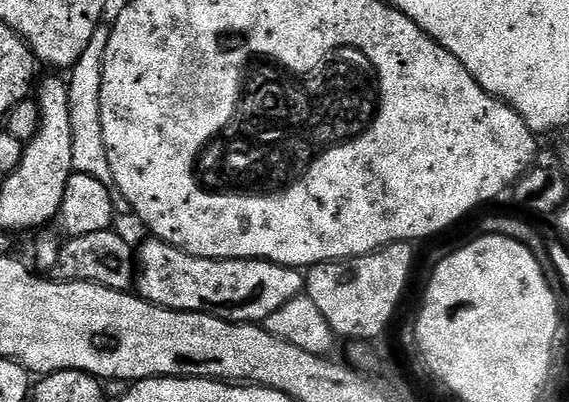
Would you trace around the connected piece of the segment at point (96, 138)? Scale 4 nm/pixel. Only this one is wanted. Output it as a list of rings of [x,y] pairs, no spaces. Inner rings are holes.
[[[103,23],[96,27],[92,39],[88,39],[88,47],[75,65],[68,70],[68,103],[70,104],[70,122],[72,123],[72,163],[77,172],[90,175],[110,190],[111,203],[115,214],[131,212],[128,199],[119,189],[114,188],[112,167],[108,167],[108,151],[104,147],[104,131],[100,127],[100,83],[102,82],[102,64],[104,51],[108,47],[110,25]]]

